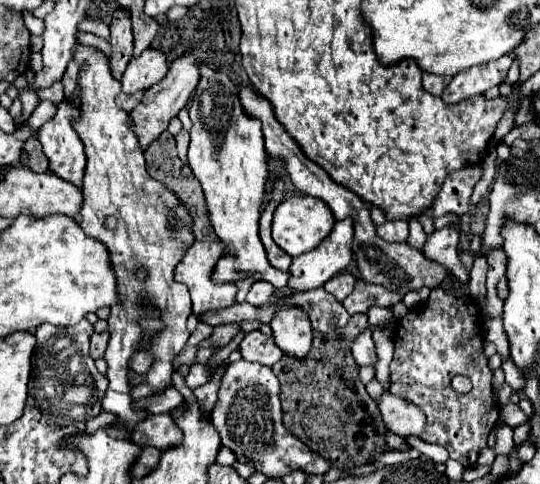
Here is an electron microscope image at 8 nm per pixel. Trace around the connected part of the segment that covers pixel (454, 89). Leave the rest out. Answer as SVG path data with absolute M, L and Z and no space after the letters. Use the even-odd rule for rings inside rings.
M504 55L498 61L494 61L494 63L488 63L488 65L482 65L482 67L464 69L444 89L442 99L446 103L460 103L460 101L464 101L468 97L486 93L490 87L500 85L506 79L510 63L512 63L510 55Z

